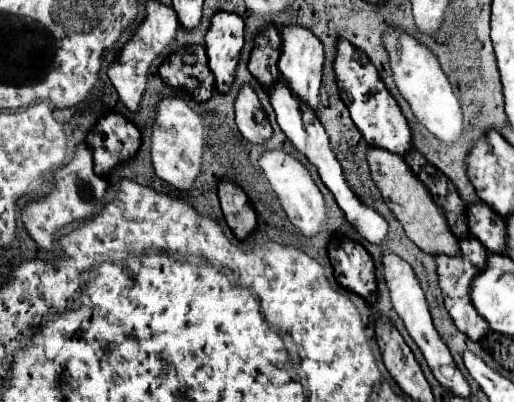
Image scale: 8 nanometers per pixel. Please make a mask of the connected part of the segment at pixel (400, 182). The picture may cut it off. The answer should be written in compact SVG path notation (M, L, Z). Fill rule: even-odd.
M369 147L367 149L367 163L369 163L371 179L375 181L377 189L381 191L381 197L385 199L387 207L401 221L407 237L425 253L431 253L431 255L441 255L441 253L443 255L457 255L459 253L457 239L449 231L441 209L435 205L429 191L425 189L425 185L409 171L403 157L391 153L391 151L385 151L385 149Z

